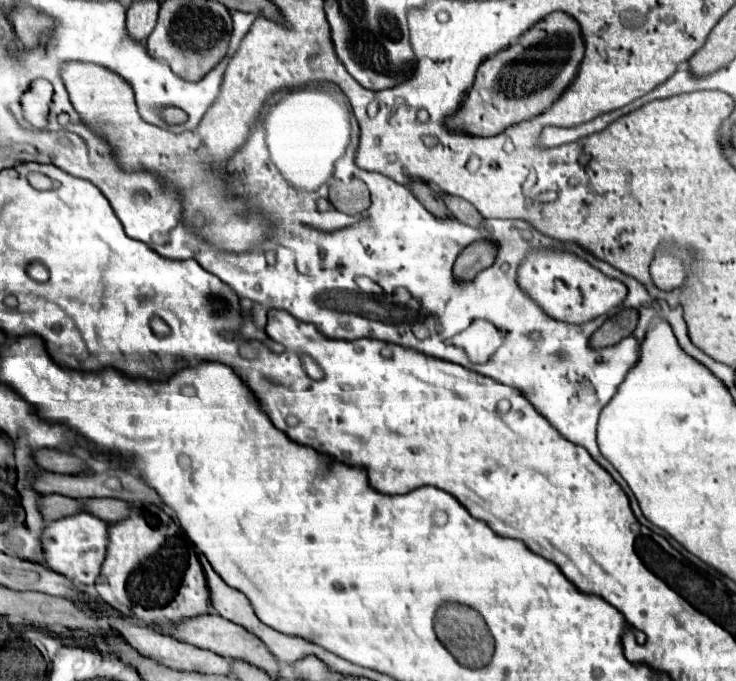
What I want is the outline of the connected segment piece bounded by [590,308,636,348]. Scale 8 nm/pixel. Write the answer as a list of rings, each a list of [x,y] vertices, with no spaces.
[[[624,308],[620,314],[608,318],[594,334],[592,334],[592,346],[594,348],[604,348],[620,342],[626,338],[630,332],[636,328],[636,312],[630,308]]]

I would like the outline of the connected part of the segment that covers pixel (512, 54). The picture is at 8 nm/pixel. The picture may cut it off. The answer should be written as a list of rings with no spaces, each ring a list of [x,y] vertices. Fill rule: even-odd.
[[[564,12],[548,14],[524,32],[516,44],[480,64],[460,108],[446,118],[446,128],[474,136],[494,136],[512,124],[538,116],[550,108],[574,80],[582,56],[584,40],[576,20]]]

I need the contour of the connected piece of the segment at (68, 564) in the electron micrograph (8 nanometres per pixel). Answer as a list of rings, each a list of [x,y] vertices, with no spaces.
[[[88,512],[74,514],[70,518],[62,518],[56,522],[48,522],[42,534],[42,546],[46,552],[46,566],[54,572],[66,576],[68,580],[74,580],[78,586],[92,586],[96,576],[100,574],[102,562],[106,558],[106,546],[108,546],[108,526],[98,516],[92,516]]]

